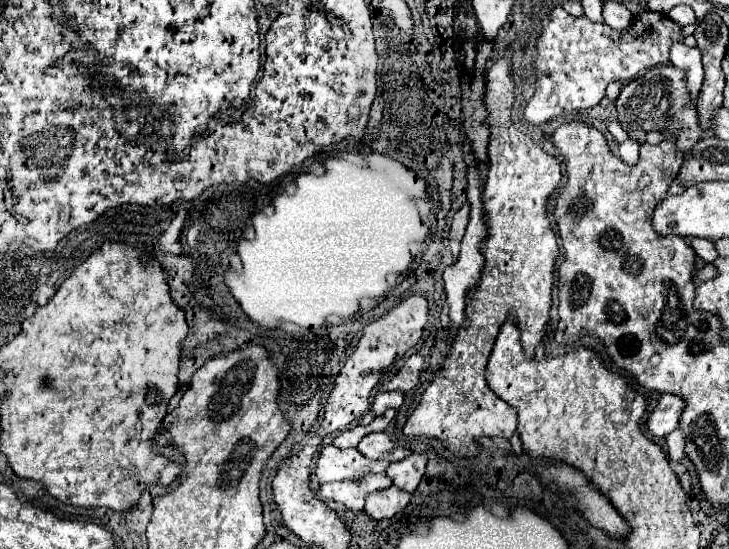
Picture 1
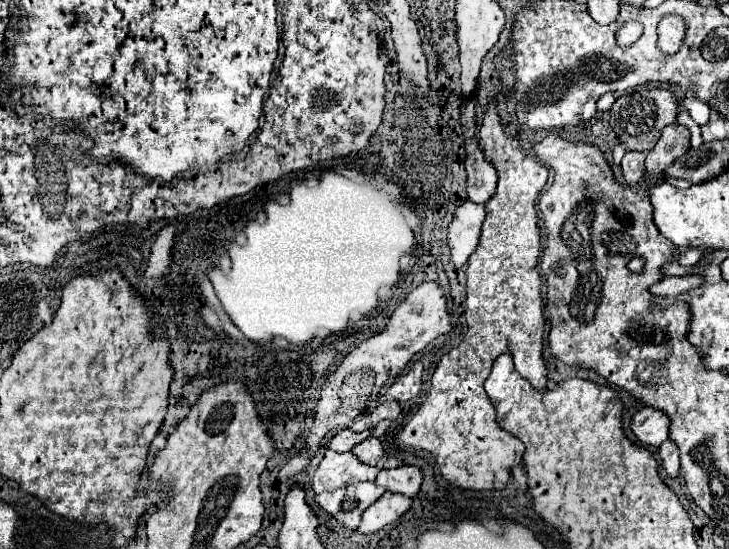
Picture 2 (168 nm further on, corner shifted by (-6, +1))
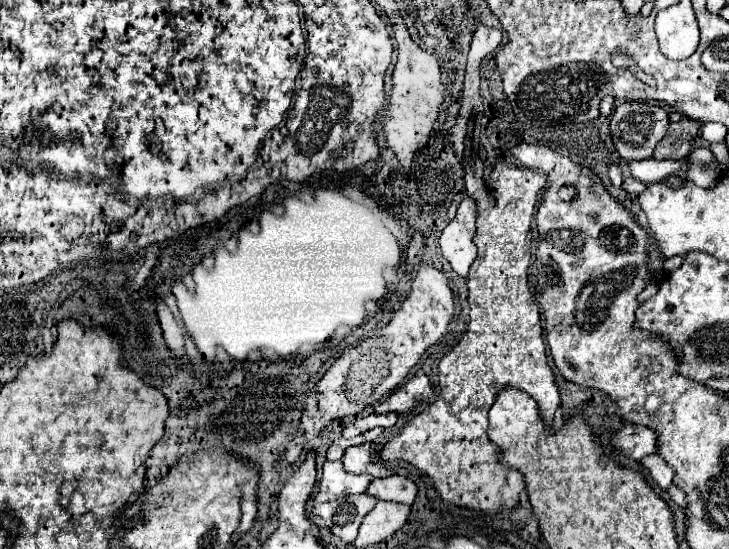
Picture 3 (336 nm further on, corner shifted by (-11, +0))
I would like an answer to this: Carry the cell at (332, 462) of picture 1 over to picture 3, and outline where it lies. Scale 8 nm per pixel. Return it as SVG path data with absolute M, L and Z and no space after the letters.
M324 462L324 472L322 472L322 480L318 486L318 494L316 494L316 502L328 502L334 498L342 498L342 496L350 496L350 494L362 494L368 484L370 484L372 476L368 474L360 474L360 476L352 476L348 472L344 472L340 462Z

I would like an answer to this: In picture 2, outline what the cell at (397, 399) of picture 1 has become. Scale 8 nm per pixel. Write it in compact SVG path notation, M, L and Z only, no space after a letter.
M385 401L385 403L381 403L381 405L375 407L375 411L371 413L371 421L375 425L381 419L397 419L399 413L401 413L401 405L397 401Z

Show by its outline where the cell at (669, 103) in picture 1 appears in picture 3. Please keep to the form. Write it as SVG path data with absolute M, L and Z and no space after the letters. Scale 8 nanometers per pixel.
M624 102L620 106L616 106L614 114L612 114L612 120L610 120L610 132L612 132L612 142L618 150L618 154L626 160L626 162L632 162L632 160L644 160L644 158L650 158L656 144L664 138L668 130L668 112L664 106L660 104L648 104L648 102Z

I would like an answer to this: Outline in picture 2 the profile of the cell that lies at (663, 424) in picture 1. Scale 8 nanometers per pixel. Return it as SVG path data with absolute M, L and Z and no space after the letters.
M643 407L635 413L631 429L641 443L659 447L663 441L669 439L669 423L669 417L661 409Z

